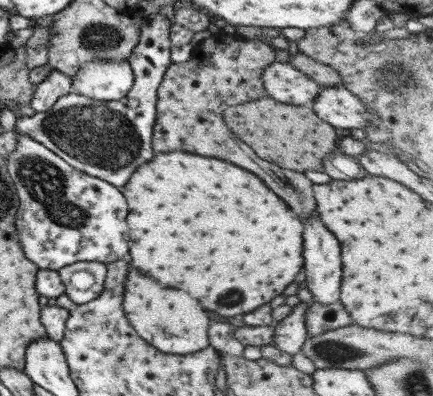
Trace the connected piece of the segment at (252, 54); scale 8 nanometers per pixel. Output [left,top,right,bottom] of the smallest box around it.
[152,32,315,219]

